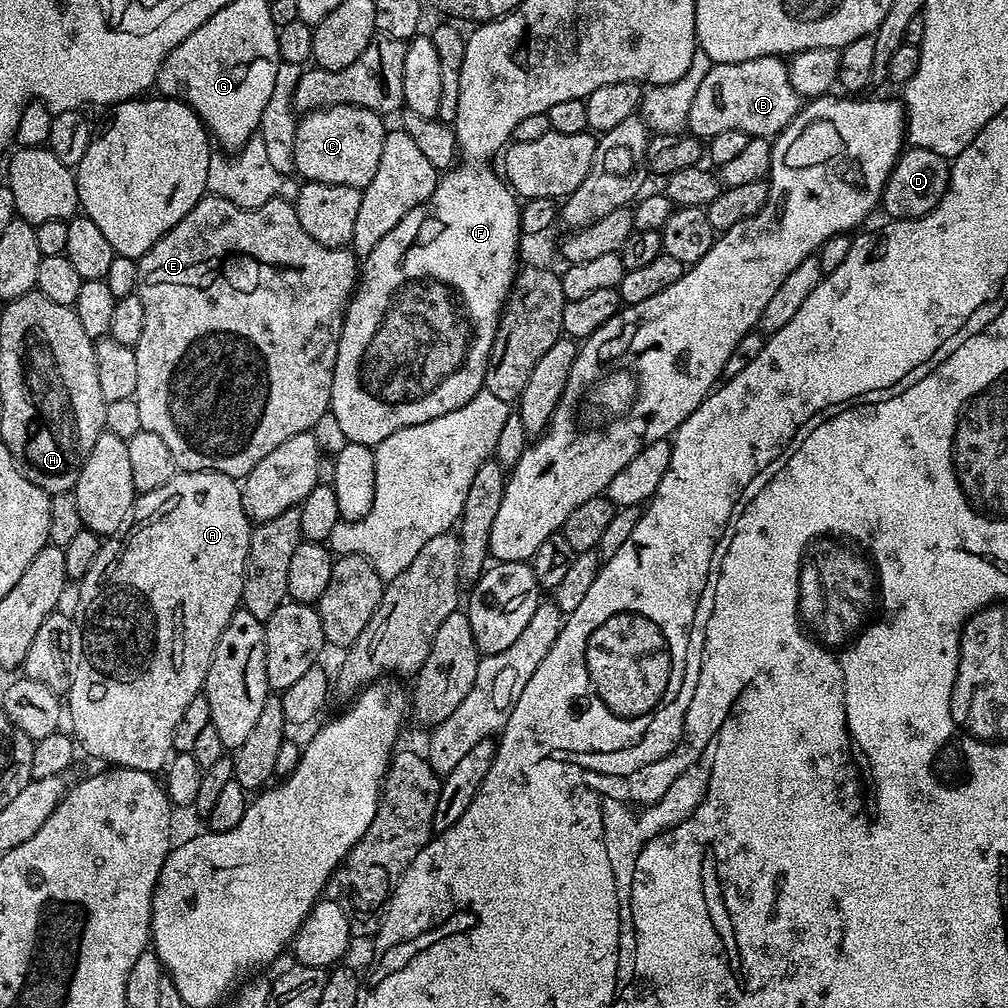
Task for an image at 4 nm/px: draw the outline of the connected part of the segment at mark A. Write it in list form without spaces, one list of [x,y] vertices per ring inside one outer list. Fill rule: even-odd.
[[[182,472],[166,482],[166,486],[158,486],[158,490],[150,490],[135,497],[131,517],[118,538],[101,543],[98,558],[94,558],[94,566],[79,581],[80,588],[80,637],[82,646],[74,660],[72,685],[66,694],[66,716],[72,719],[71,735],[77,745],[84,748],[96,760],[118,768],[133,768],[153,774],[159,773],[167,765],[172,751],[172,735],[174,726],[178,726],[186,705],[194,697],[201,695],[206,682],[206,674],[210,670],[210,662],[214,658],[214,646],[218,646],[218,638],[222,638],[222,630],[226,630],[226,622],[241,607],[242,586],[244,585],[244,567],[248,561],[248,547],[252,537],[253,525],[246,510],[242,506],[240,484],[233,477],[217,472]]]

